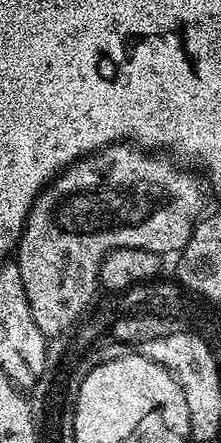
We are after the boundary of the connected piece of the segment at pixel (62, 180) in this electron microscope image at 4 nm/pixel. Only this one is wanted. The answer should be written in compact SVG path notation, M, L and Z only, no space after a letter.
M130 142L111 143L96 154L83 156L55 176L33 201L17 248L21 281L25 281L25 297L29 297L31 308L77 309L78 312L79 307L87 303L88 296L99 288L97 271L113 250L140 247L157 253L172 248L182 251L193 227L204 214L205 183L194 170L178 165L183 166L166 154L148 153Z

